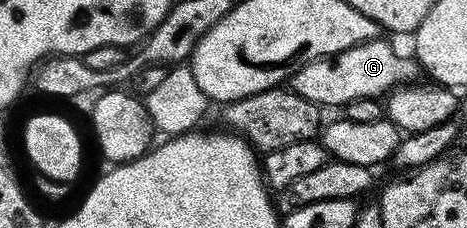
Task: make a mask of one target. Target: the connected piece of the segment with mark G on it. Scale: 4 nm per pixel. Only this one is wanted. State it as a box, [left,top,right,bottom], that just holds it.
[289,40,420,108]

